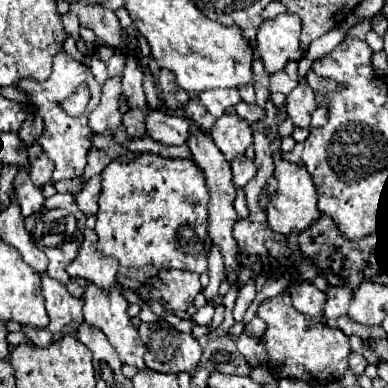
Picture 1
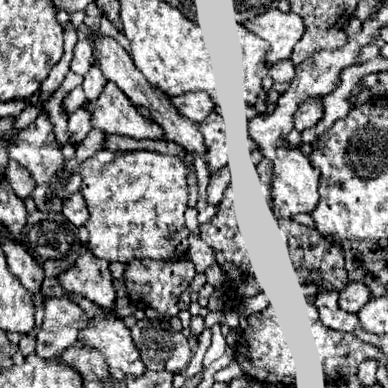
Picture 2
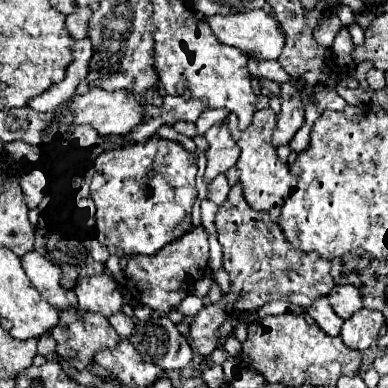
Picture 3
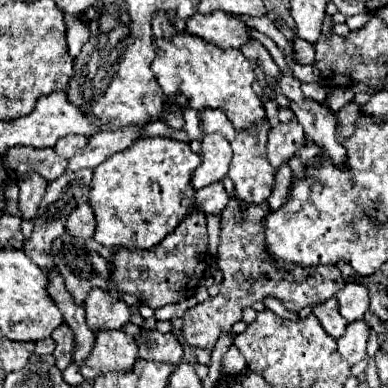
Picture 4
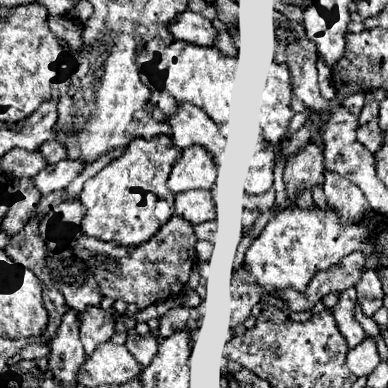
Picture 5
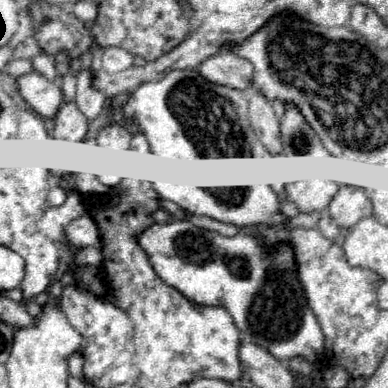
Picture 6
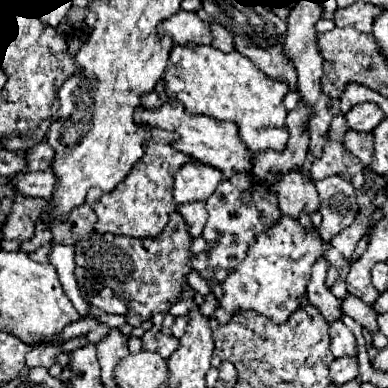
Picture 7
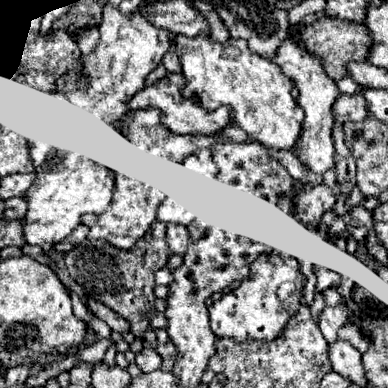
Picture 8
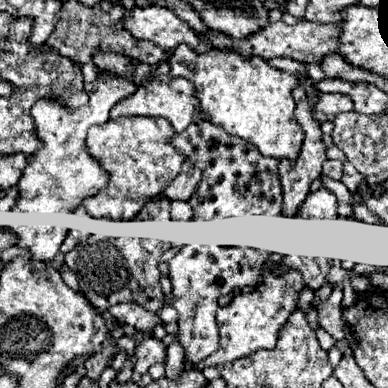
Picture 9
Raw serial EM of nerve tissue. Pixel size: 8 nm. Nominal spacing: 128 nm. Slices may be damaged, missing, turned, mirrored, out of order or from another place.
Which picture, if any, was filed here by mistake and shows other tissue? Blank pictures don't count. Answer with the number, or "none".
6

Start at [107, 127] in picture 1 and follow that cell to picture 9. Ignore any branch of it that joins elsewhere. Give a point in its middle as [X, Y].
[7, 170]

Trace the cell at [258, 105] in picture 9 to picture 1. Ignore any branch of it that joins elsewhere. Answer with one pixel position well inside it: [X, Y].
[205, 56]

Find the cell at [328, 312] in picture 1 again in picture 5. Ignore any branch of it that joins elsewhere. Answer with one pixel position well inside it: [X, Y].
[369, 296]

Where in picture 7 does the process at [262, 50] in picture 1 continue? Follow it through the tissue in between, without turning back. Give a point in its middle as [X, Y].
[185, 27]

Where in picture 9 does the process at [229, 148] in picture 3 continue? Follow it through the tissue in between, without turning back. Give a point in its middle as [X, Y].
[183, 188]

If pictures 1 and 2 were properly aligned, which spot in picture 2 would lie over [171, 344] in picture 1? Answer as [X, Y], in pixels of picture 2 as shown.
[168, 344]

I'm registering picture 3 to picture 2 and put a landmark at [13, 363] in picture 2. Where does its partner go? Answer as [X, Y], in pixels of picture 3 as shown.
[34, 360]

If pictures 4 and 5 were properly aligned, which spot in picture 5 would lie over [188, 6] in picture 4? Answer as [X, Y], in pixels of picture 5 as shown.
[182, 6]

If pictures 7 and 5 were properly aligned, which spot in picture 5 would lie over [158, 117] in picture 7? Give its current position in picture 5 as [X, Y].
[148, 116]

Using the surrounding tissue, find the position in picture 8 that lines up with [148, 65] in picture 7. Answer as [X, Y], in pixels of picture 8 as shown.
[156, 49]

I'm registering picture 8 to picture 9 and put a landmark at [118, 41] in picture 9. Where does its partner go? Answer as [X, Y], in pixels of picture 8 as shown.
[125, 31]

